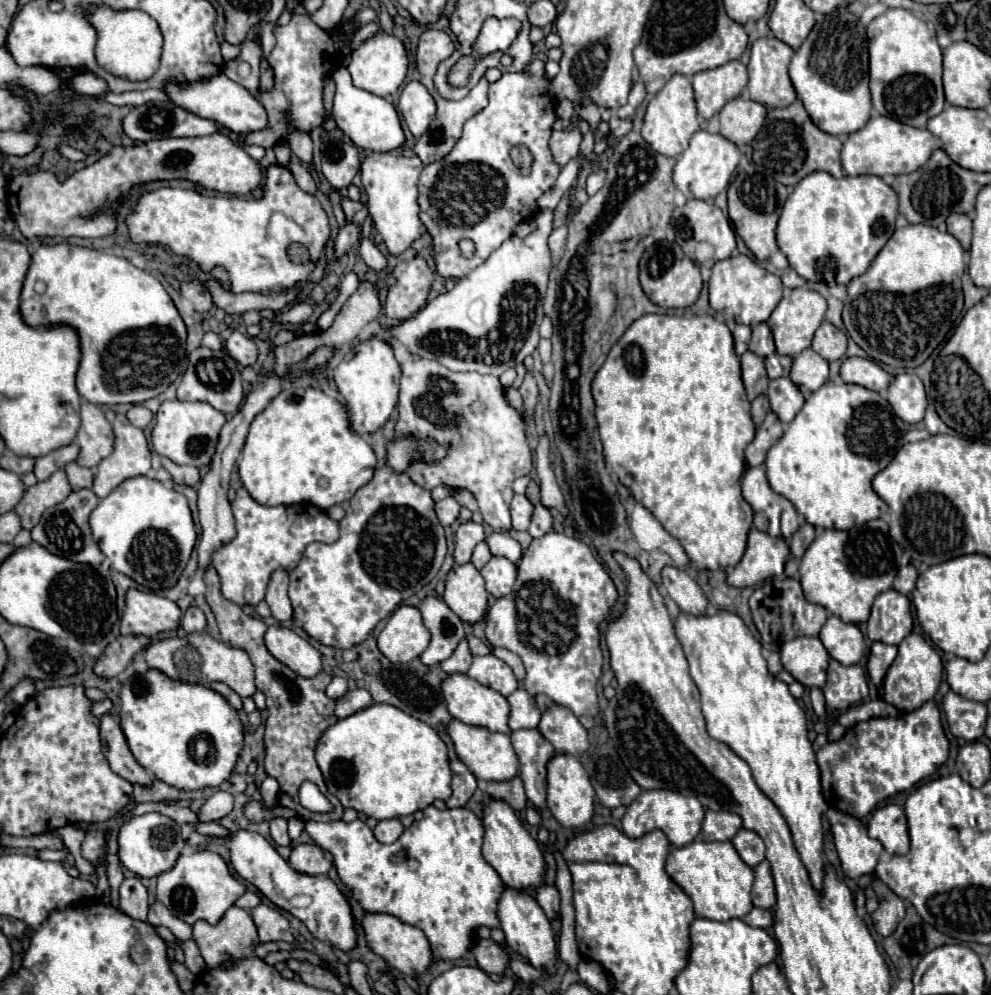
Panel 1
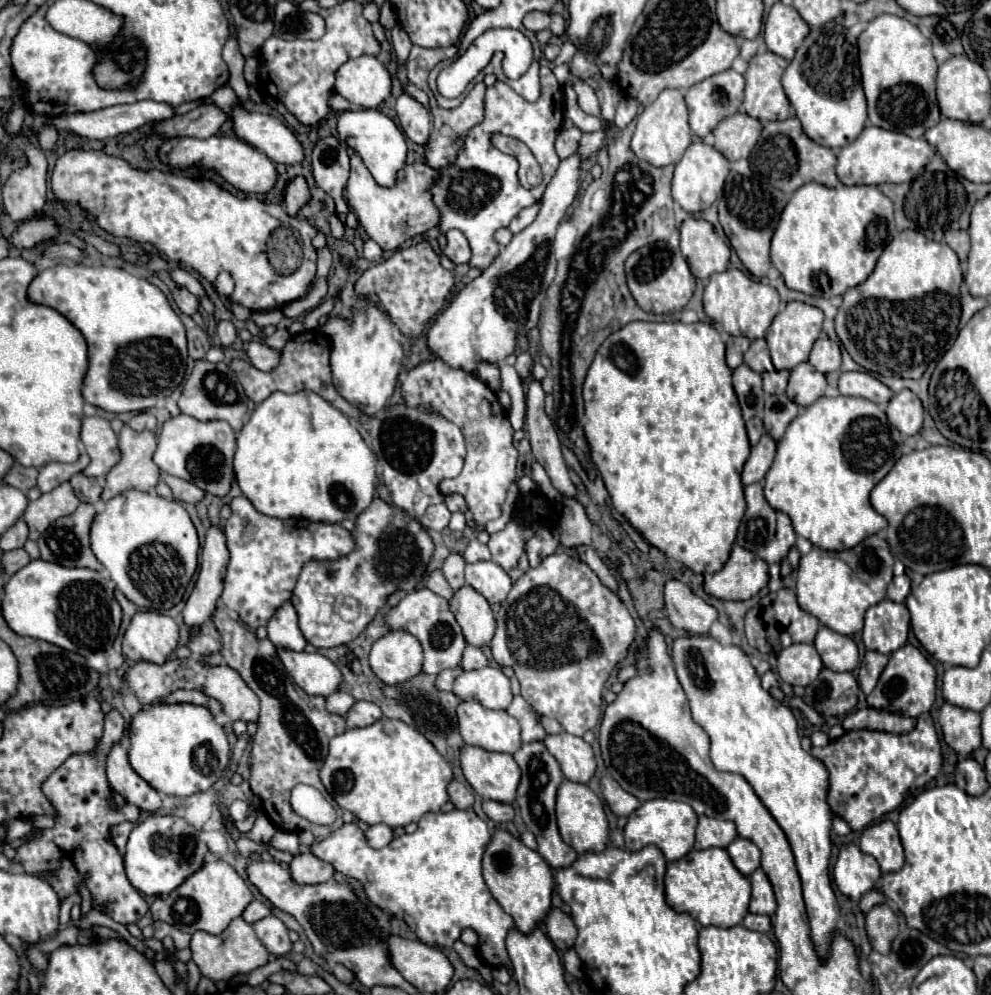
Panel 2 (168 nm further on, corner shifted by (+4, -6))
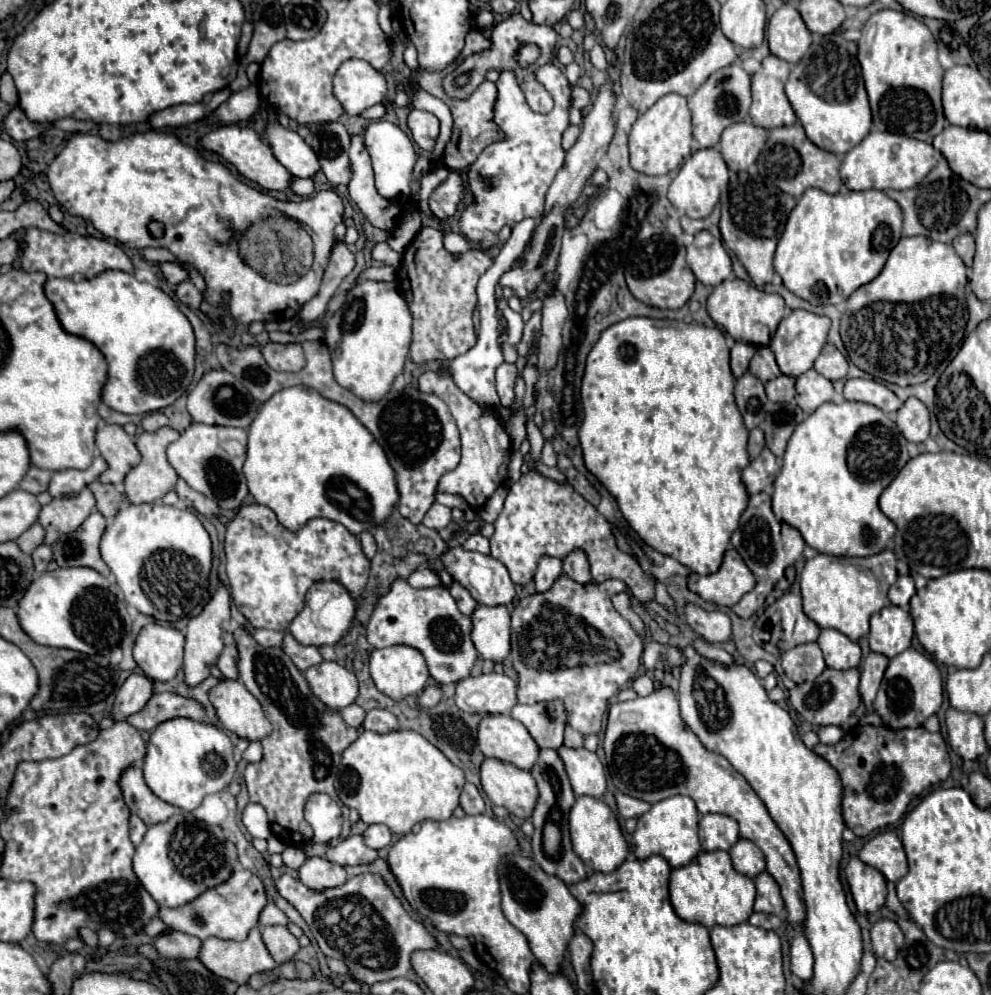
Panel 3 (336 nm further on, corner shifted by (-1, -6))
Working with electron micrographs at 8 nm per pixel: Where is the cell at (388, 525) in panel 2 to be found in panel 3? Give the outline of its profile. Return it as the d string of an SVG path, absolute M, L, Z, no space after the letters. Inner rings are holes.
M323 581L323 583L315 583L309 593L307 593L307 601L305 601L305 607L303 611L291 621L291 625L287 627L287 631L295 637L297 643L301 645L315 645L315 647L321 647L321 645L333 645L337 643L341 637L347 635L349 627L351 627L351 621L355 617L355 607L357 607L357 601L351 599L349 591L335 583L335 581ZM319 593L325 593L325 597L319 597Z

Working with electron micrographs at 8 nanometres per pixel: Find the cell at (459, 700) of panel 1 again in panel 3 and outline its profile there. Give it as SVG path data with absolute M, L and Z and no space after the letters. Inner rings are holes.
M487 715L479 723L477 745L485 757L513 763L523 771L531 771L539 757L539 747L535 745L529 731L507 715Z

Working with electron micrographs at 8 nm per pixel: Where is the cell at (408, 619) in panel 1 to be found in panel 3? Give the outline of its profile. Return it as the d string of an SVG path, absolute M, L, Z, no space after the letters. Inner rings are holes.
M407 645L375 649L369 659L369 671L375 687L395 701L417 695L429 679L423 655Z

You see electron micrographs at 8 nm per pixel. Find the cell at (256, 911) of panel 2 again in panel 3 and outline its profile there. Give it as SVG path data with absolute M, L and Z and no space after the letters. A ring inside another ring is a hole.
M269 903L263 909L261 919L259 919L259 927L267 927L267 925L287 925L287 923L289 923L287 915L275 903Z

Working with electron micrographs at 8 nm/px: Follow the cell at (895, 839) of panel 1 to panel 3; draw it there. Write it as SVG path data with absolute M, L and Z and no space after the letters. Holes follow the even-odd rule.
M885 831L869 839L861 849L859 859L865 865L875 867L887 881L893 883L907 873L907 857L901 839L893 831Z

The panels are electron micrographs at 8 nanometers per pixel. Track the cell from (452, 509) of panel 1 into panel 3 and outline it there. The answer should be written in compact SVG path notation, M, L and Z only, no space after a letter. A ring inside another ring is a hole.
M433 503L431 509L425 513L425 519L423 519L423 525L425 527L431 527L431 529L443 529L451 523L451 509L445 507L445 505L439 505L439 503Z

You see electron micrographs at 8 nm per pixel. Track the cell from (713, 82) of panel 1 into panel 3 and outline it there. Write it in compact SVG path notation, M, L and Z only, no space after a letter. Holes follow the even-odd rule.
M737 63L715 71L691 97L689 111L693 115L693 137L701 147L715 147L725 127L745 121L751 105L751 77Z

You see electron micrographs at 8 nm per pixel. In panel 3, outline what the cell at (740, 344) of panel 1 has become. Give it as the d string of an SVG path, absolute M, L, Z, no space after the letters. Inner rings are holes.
M735 343L735 347L731 349L731 371L733 371L733 377L739 379L743 373L747 373L747 367L749 367L749 361L755 353L755 345L749 345L749 343Z

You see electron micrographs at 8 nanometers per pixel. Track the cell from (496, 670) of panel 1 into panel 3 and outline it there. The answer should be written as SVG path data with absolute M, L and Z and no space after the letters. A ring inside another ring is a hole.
M499 673L467 677L457 683L455 703L465 713L507 715L517 703L517 683Z

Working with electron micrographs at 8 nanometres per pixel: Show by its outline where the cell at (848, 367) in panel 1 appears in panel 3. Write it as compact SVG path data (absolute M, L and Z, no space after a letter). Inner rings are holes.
M847 379L845 399L875 405L883 409L883 413L895 413L901 407L897 395L875 379Z

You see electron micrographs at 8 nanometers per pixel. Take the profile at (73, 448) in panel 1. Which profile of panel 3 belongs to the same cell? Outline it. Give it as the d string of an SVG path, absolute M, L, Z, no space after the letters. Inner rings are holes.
M97 457L93 465L85 471L77 471L77 469L57 471L51 477L49 493L53 497L73 497L75 493L79 493L79 489L85 489L91 481L95 481L105 469L107 469L107 461L103 457Z

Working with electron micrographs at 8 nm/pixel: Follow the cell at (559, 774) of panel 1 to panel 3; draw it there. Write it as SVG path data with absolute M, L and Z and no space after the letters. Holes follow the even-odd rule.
M577 797L571 815L569 815L569 831L577 857L587 865L589 873L611 873L615 871L627 857L629 847L617 823L613 811L599 799L593 797Z

